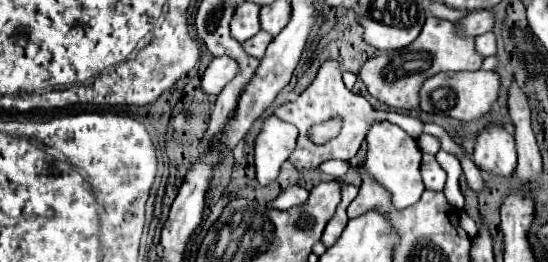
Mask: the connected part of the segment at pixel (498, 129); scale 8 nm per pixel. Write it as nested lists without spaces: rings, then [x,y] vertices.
[[[501,123],[489,125],[489,129],[475,141],[473,161],[481,171],[495,177],[511,177],[517,167],[515,137],[511,137]]]

